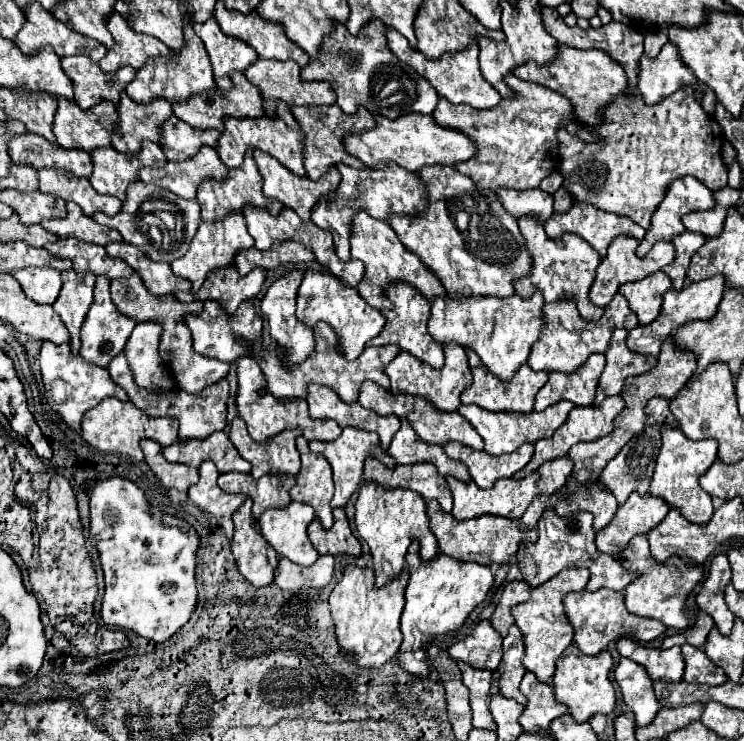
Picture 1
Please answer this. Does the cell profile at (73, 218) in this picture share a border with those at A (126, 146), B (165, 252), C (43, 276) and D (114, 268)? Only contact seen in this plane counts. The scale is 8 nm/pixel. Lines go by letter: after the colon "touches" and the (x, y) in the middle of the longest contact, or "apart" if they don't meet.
A: apart
B: touches (107, 226)
C: apart
D: touches (82, 240)

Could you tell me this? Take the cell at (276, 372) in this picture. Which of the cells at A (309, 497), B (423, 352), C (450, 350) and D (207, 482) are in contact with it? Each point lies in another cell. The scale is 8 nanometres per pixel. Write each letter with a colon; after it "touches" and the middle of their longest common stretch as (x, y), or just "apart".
A: apart
B: touches (385, 345)
C: touches (386, 366)
D: apart

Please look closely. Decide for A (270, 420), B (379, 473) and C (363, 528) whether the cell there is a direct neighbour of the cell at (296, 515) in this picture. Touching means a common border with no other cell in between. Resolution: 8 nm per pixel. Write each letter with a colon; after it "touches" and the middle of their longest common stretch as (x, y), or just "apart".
A: apart
B: apart
C: apart

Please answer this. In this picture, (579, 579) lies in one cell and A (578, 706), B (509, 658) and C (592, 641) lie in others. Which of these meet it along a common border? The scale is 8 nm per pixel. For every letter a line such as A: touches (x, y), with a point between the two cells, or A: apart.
A: touches (555, 662)
B: touches (523, 644)
C: touches (565, 613)

